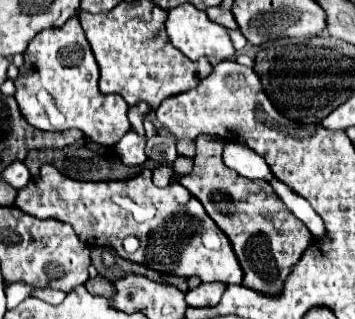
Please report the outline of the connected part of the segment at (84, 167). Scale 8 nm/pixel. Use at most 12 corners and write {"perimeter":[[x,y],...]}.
{"perimeter":[[88,139],[56,151],[32,151],[26,167],[36,177],[50,163],[84,181],[130,179],[114,149]]}

